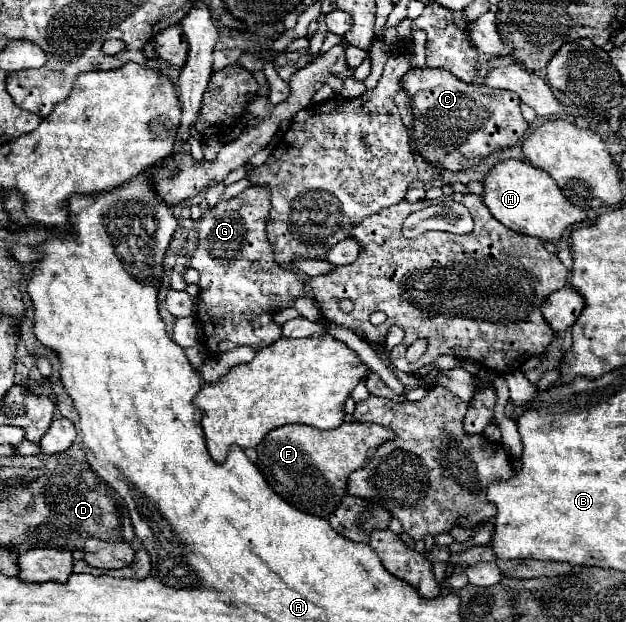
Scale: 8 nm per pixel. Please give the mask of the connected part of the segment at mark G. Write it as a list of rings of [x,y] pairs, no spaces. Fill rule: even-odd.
[[[253,186],[227,202],[209,208],[199,222],[199,244],[189,266],[199,272],[197,320],[203,330],[203,346],[211,354],[223,354],[239,346],[263,350],[281,338],[281,324],[273,318],[297,298],[307,296],[305,284],[293,270],[283,270],[273,260],[265,222],[269,214],[269,190]]]

